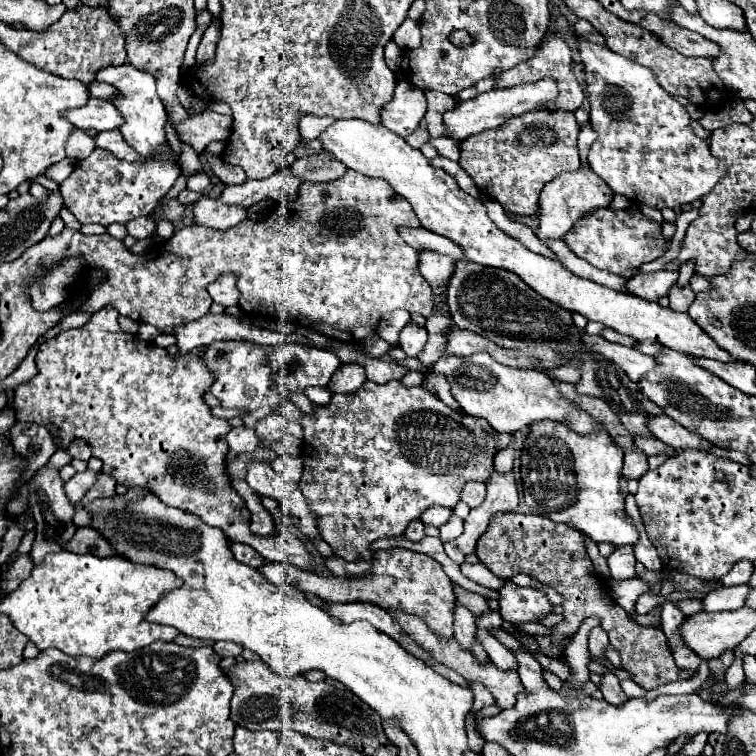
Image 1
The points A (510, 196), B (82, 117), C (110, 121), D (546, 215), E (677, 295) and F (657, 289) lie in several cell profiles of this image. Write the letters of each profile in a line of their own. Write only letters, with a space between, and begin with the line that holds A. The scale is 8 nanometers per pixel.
A
B C
D
E
F

